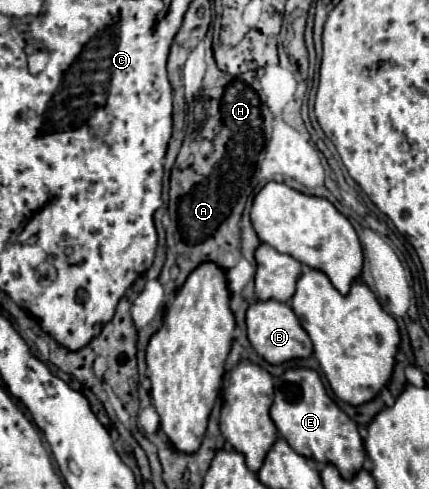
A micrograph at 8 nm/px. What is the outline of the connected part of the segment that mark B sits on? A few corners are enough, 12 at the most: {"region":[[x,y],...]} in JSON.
{"region":[[256,301],[248,339],[270,365],[312,355],[292,307]]}

